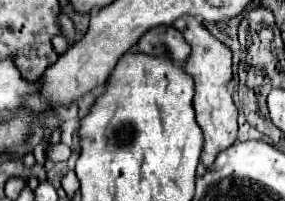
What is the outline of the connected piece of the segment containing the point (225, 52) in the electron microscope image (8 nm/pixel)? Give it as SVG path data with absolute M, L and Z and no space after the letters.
M186 16L186 30L182 32L184 40L190 44L192 52L184 64L184 72L192 76L196 94L194 94L194 110L196 110L196 122L202 128L204 134L204 148L202 148L202 164L206 168L212 166L218 152L226 150L234 144L236 132L238 132L238 110L232 102L230 92L226 90L226 84L232 80L232 52L228 46L224 46L218 38L214 38L206 26L192 16Z

